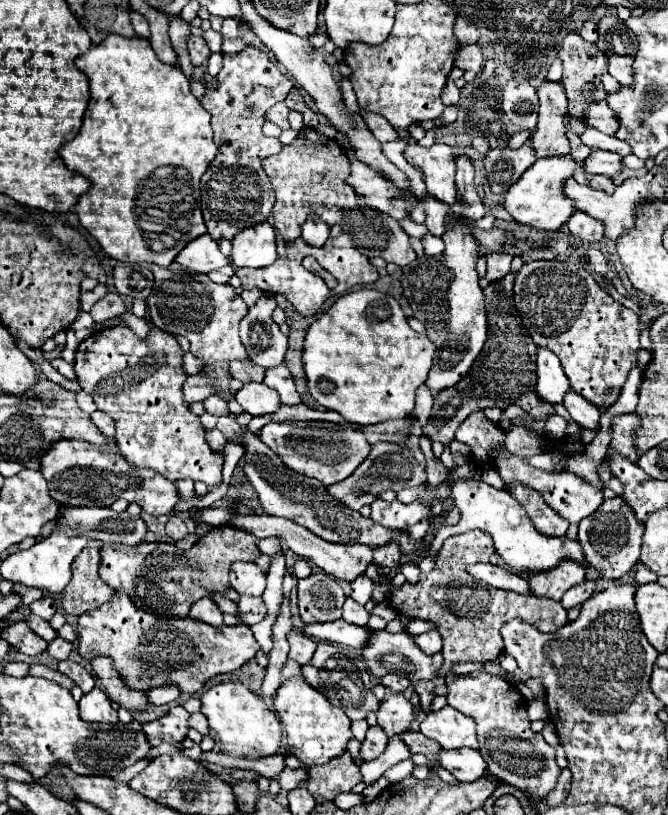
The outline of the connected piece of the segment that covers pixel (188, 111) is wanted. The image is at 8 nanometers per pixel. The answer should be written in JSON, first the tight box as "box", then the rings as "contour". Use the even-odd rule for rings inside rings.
{"box":[61,34,217,266],"contour":[[[109,34],[101,44],[93,44],[89,48],[89,52],[85,52],[83,56],[79,56],[75,60],[75,66],[81,68],[87,76],[89,76],[89,88],[91,88],[91,100],[89,100],[89,106],[87,106],[87,112],[85,112],[85,118],[83,118],[83,126],[81,126],[81,132],[75,136],[75,140],[71,140],[69,144],[65,144],[61,148],[61,158],[65,162],[65,166],[69,170],[75,170],[79,174],[83,174],[85,178],[91,180],[91,188],[79,198],[77,206],[75,206],[75,212],[79,216],[79,222],[87,228],[87,232],[101,244],[101,248],[111,256],[111,258],[117,258],[121,262],[151,262],[151,264],[159,264],[159,266],[169,266],[175,256],[179,254],[179,248],[185,248],[185,244],[189,244],[193,238],[201,236],[207,232],[205,224],[203,224],[203,216],[201,216],[201,204],[199,204],[199,196],[201,196],[201,190],[199,190],[199,180],[201,176],[205,174],[209,162],[215,158],[217,154],[217,144],[213,142],[213,130],[211,130],[211,116],[209,112],[201,106],[201,102],[191,94],[191,80],[177,68],[177,66],[169,66],[169,64],[163,64],[147,38],[125,38],[125,36],[119,36],[119,34]]]}

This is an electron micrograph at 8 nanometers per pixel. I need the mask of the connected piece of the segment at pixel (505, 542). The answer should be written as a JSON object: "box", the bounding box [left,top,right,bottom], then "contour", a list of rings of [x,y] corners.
{"box":[418,470,585,573],"contour":[[[447,470],[447,476],[445,476],[443,484],[449,486],[449,490],[451,490],[449,498],[451,498],[453,506],[459,508],[461,519],[452,528],[453,533],[446,533],[444,527],[436,533],[430,544],[430,557],[423,558],[418,564],[421,573],[429,573],[433,570],[436,556],[447,538],[469,532],[469,530],[477,530],[477,528],[487,530],[493,536],[497,554],[505,560],[505,564],[509,564],[511,568],[523,570],[523,572],[549,570],[549,568],[557,566],[561,558],[573,558],[577,562],[585,562],[585,556],[583,556],[581,546],[577,544],[577,540],[569,540],[567,536],[563,536],[563,538],[549,538],[549,536],[539,534],[535,530],[533,522],[529,520],[527,512],[523,510],[523,506],[507,490],[497,490],[497,488],[477,480],[477,478],[453,478],[453,470]]]}

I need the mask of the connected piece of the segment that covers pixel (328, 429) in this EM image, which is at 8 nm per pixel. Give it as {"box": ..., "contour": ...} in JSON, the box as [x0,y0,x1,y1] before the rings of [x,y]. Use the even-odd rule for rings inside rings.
{"box":[261,422,369,486],"contour":[[[269,422],[261,428],[261,440],[299,474],[317,478],[325,486],[345,480],[369,454],[369,442],[361,432],[331,422]]]}

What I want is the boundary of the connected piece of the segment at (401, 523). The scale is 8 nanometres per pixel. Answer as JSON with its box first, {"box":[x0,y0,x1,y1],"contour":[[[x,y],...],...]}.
{"box":[371,498,431,530],"contour":[[[377,498],[371,504],[371,518],[373,522],[385,526],[385,528],[395,528],[395,530],[407,530],[419,520],[425,520],[431,516],[431,508],[419,500],[401,504],[401,502],[383,502]]]}

